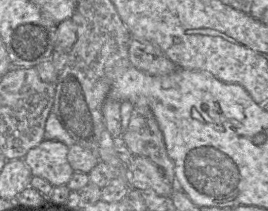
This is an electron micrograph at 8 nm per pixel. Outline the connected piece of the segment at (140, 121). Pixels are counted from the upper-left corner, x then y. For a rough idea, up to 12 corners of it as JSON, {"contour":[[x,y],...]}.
{"contour":[[134,106],[122,138],[177,188],[175,164],[148,106]]}

